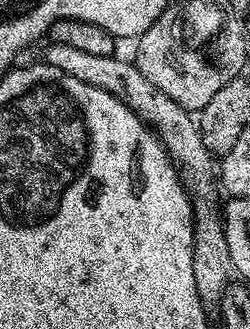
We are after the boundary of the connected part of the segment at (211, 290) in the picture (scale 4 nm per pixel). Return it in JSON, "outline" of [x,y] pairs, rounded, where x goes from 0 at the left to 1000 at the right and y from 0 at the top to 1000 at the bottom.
{"outline":[[[196,128],[176,155],[172,188],[200,201],[232,204],[256,225],[272,225],[316,240],[336,252],[360,252],[364,261],[384,261],[396,271],[424,274],[440,286],[456,286],[480,298],[480,307],[504,313],[556,356],[580,368],[640,432],[652,435],[656,453],[672,465],[704,523],[720,538],[720,550],[748,578],[768,617],[772,696],[780,702],[776,726],[776,860],[792,881],[796,915],[816,927],[820,948],[860,948],[896,909],[896,891],[924,863],[924,830],[936,830],[928,802],[928,778],[916,763],[916,733],[900,723],[896,675],[888,650],[888,611],[880,623],[880,599],[888,602],[888,578],[876,553],[876,511],[860,480],[824,456],[820,435],[808,432],[796,377],[772,356],[772,347],[736,331],[720,316],[700,313],[696,301],[680,301],[660,280],[600,249],[584,231],[568,228],[564,216],[524,185],[472,179],[476,170],[400,170],[348,164],[344,155],[308,152],[284,140],[248,134],[216,134]]]}

